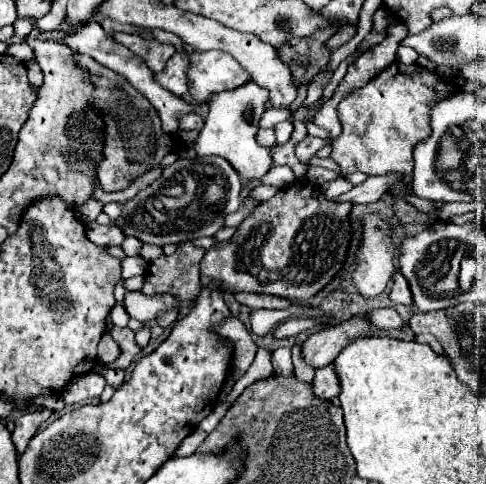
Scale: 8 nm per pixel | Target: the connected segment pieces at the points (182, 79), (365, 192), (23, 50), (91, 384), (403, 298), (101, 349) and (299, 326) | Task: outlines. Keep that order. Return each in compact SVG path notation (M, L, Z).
M175 52L167 66L157 74L159 84L163 84L163 88L175 92L175 96L185 96L189 92L189 76L187 76L187 68L191 66L189 52Z
M385 174L385 176L369 176L365 182L361 182L359 186L353 186L349 192L337 196L335 200L339 202L351 202L351 204L371 204L377 202L381 198L383 192L389 190L389 186L393 182L401 180L395 174Z
M21 42L21 44L11 44L11 46L7 48L7 54L15 56L15 58L21 58L21 60L33 58L33 50L31 50L31 46L25 44L25 42Z
M89 372L87 376L75 376L75 380L71 380L71 384L67 384L67 388L63 390L63 398L67 404L85 402L89 398L101 396L105 384L105 378L93 372Z
M395 272L393 276L393 288L391 288L391 302L395 304L407 304L407 306L413 306L413 294L409 290L409 284L407 280L403 278L401 272Z
M104 334L97 346L97 356L104 363L113 363L120 355L118 345L110 334Z
M291 318L291 320L287 320L287 322L283 322L283 324L279 324L277 328L275 328L275 332L273 332L273 336L275 338L287 338L287 336L297 336L299 332L303 332L303 330L309 330L309 328L313 328L315 326L315 322L313 320L299 320L299 318Z

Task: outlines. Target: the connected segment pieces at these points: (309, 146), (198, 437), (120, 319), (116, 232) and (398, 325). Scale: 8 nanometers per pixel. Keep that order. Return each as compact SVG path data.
M307 136L305 140L301 140L295 148L295 156L299 158L299 162L303 164L309 164L309 160L317 154L317 150L323 148L323 140L321 138L313 138L313 136Z
M203 430L191 432L191 434L183 440L183 444L177 448L175 456L189 456L189 454L197 452L197 448L205 442L205 438L207 438L207 432L203 432Z
M117 302L117 304L113 306L113 310L111 310L111 320L113 320L115 326L127 326L129 316L127 316L127 310L125 310L125 306L123 306L121 302Z
M92 222L86 225L87 237L99 246L120 246L125 239L122 230L116 225L103 226Z
M375 308L369 312L369 318L381 330L401 330L403 326L407 326L407 322L395 308Z

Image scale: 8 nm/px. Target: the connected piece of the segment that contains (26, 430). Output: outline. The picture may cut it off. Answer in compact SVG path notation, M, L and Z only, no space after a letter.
M39 408L39 410L31 410L31 412L23 414L19 420L15 420L13 442L15 442L19 454L23 454L23 450L27 448L27 442L31 440L31 436L39 430L39 426L41 426L51 414L53 414L53 410L49 410L49 408Z

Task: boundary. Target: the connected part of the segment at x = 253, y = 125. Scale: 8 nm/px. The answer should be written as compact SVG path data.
M243 84L235 90L215 92L209 100L209 114L205 128L199 132L195 142L197 156L221 156L233 164L233 168L245 180L259 180L273 164L273 148L261 146L257 142L259 120L269 102L269 90L259 84Z

